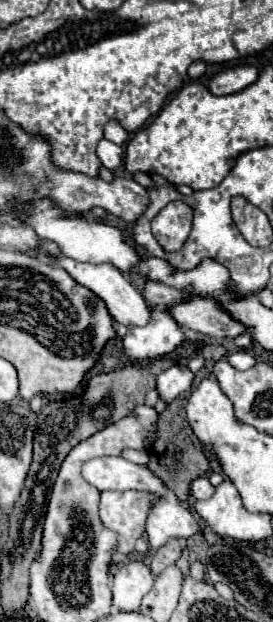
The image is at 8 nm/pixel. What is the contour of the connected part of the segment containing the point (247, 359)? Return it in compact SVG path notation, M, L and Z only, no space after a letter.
M236 350L236 352L228 354L228 362L238 370L248 370L256 364L256 360L246 350Z

